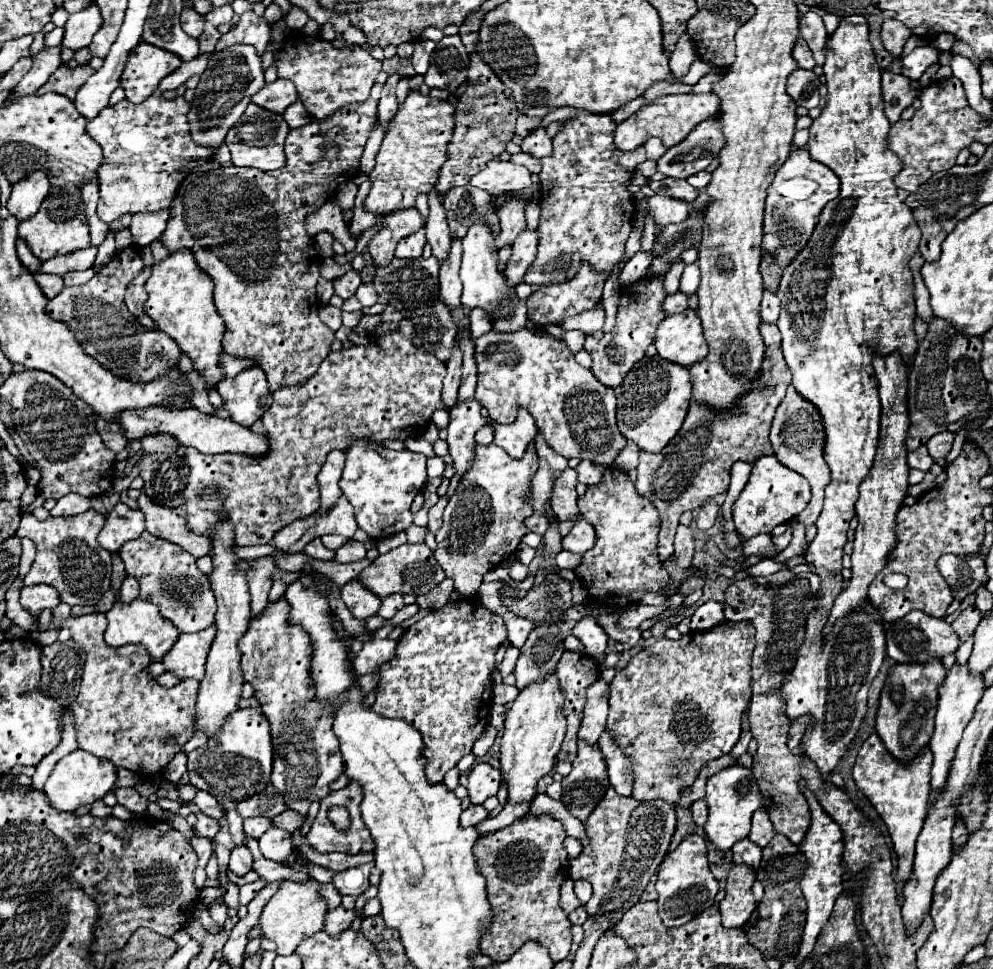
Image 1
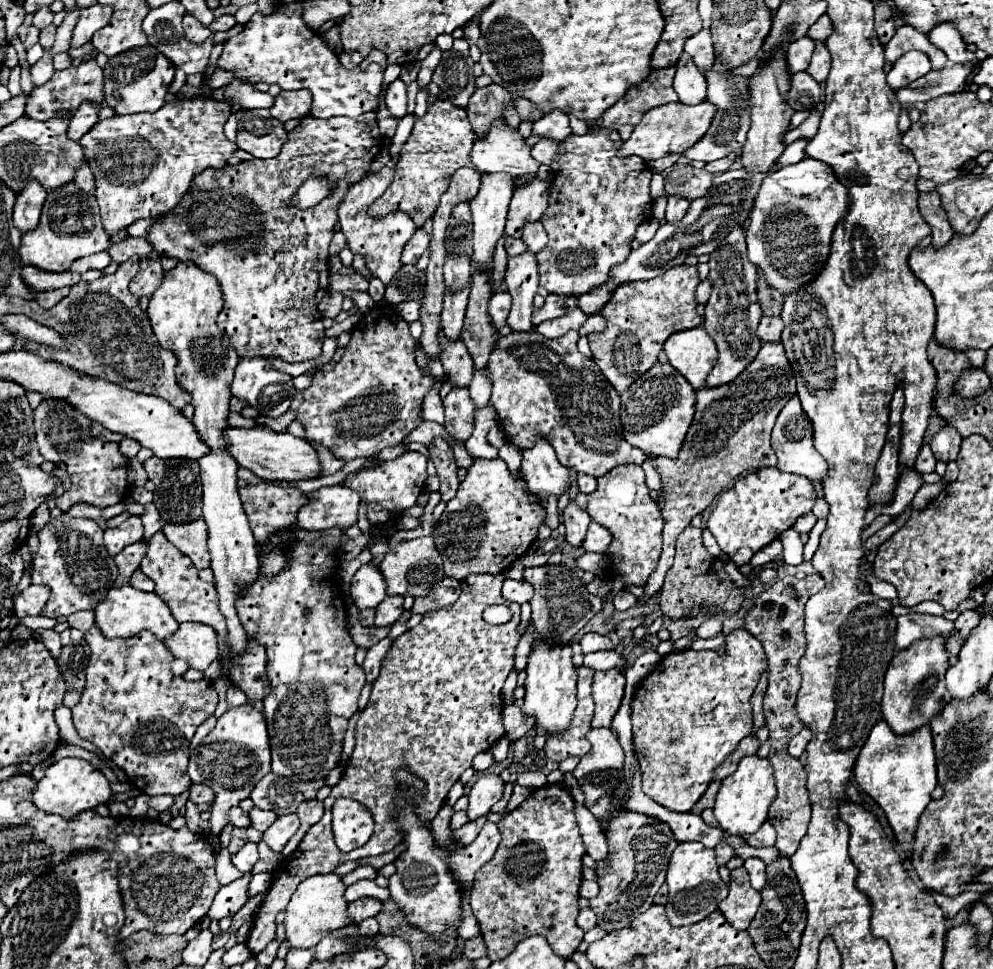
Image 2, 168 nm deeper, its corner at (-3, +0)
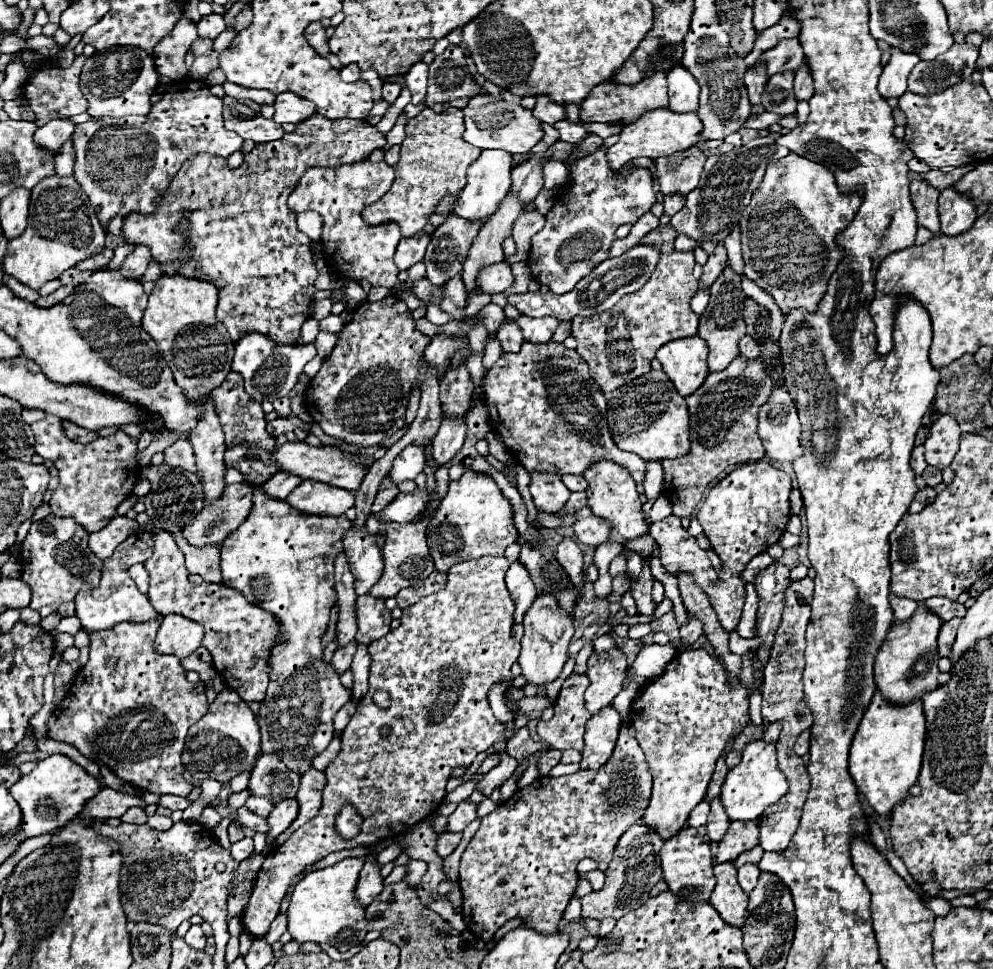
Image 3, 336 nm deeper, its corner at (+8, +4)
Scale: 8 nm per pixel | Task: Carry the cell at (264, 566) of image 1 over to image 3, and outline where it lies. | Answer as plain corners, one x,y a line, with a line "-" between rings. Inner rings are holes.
302,481
286,497
286,503
308,515
338,517
354,505
354,493
320,481

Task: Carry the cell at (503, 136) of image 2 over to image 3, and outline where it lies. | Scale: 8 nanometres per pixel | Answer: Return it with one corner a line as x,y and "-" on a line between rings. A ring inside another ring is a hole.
476,95
470,99
470,103
464,107
464,123
464,141
480,149
504,149
510,155
528,155
530,149
544,137
540,121
534,119
534,115
526,111
522,105
506,101
488,103
486,95

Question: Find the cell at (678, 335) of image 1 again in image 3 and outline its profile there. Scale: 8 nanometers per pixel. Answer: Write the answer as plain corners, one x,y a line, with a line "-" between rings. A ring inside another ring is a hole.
696,335
674,339
668,345
662,345
656,353
656,359
662,363
664,373
676,385
676,391
686,397
694,393
708,375
706,355
708,347

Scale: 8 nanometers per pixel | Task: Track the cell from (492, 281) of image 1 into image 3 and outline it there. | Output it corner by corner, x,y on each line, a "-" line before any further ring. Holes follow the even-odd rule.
498,149
482,151
478,161
472,163
468,169
468,183
460,191
460,197
454,205
454,213
468,221
478,221
484,225
488,221
488,217
494,215
498,205
504,201
504,197
510,191
510,171
512,171
512,155
510,153
498,151

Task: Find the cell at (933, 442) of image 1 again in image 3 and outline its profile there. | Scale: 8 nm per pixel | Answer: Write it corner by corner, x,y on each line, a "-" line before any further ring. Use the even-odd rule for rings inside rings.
940,415
928,429
928,437
924,441
926,449
926,463
934,465
938,469
944,469
952,463
956,451
958,451
958,441
960,441
960,427
954,417
950,415

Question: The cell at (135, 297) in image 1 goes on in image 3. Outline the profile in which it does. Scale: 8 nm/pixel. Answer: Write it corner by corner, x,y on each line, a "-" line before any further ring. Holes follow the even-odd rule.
138,245
138,247
136,247
136,249
134,249
134,251
132,251
132,253
126,257
126,261
122,263
120,271
124,273
124,277
140,281
150,261
152,261
150,249
148,249
146,245

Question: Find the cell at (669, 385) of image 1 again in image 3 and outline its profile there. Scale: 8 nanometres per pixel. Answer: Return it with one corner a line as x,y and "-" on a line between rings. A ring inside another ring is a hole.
650,371
608,395
608,427
622,451
640,455
644,461
674,459
690,449
688,409
684,397
674,389
664,371

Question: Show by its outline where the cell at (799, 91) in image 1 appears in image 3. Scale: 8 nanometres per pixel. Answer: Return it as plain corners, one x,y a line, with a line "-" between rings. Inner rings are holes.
784,71
776,73
768,79
768,85
762,93
762,105
766,111
778,113
778,115
792,115
796,113
798,101
792,97
792,83
794,83
794,73

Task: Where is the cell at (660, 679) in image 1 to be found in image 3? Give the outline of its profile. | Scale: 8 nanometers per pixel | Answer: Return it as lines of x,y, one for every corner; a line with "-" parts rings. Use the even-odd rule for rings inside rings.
684,649
680,651
664,669
662,675
648,681
630,709
630,725
636,731
636,741
642,747
648,769
654,779
652,797
648,809
644,811
644,823
652,827
660,837
668,839
676,835
690,815
690,811
704,799
706,787
710,783
714,765
724,753
726,745
740,735
748,725
748,689
742,681
730,681
730,673
718,657
712,657
706,649

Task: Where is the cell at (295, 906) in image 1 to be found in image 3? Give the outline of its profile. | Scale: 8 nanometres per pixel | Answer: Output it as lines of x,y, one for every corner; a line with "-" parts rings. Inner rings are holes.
372,855
346,857
346,859
338,861
336,865
306,873
304,879
296,883
292,897
290,897
288,911
286,911
288,933
292,935
294,941
298,941
298,943
314,941
314,943
324,945
324,943
332,941
340,931
350,931
350,933
360,931
360,935
366,933
364,907
354,899
354,887
358,881
358,873
360,873
364,861
368,861
368,857
372,857

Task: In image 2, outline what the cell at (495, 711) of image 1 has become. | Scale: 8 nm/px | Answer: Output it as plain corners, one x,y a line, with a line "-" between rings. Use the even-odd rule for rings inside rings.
505,705
503,709
503,725
507,739
521,739
535,727
535,717
525,715
517,705

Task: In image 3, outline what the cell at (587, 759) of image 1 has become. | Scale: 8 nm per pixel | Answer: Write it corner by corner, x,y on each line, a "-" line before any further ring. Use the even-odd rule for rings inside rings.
610,705
600,709
586,721
586,735
584,735
584,751
580,769
598,771
602,765
608,763
620,729
620,715

